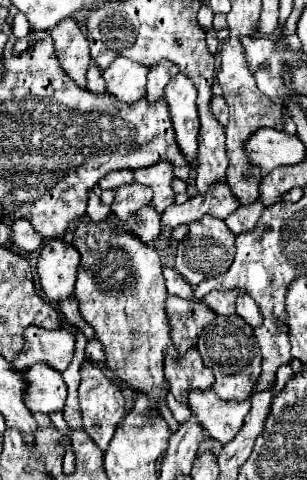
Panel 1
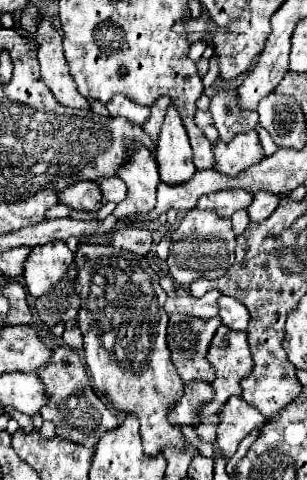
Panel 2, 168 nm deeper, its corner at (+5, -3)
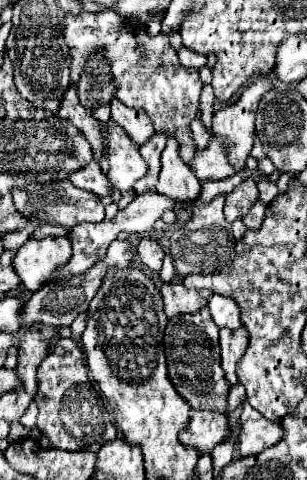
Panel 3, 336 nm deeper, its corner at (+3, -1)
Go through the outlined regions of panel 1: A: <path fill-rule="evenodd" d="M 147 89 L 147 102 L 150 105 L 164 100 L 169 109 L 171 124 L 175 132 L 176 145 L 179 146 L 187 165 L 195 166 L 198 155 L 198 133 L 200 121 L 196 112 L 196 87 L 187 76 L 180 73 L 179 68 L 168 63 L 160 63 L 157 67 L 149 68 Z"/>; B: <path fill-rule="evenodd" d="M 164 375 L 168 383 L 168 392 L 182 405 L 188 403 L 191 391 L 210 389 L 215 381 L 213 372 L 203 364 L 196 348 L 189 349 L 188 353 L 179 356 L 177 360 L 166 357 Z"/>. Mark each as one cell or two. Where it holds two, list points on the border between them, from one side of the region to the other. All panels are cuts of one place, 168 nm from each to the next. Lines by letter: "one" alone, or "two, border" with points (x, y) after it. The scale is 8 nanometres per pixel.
A: two, border (179, 73), (173, 76), (163, 89), (164, 99)
B: one

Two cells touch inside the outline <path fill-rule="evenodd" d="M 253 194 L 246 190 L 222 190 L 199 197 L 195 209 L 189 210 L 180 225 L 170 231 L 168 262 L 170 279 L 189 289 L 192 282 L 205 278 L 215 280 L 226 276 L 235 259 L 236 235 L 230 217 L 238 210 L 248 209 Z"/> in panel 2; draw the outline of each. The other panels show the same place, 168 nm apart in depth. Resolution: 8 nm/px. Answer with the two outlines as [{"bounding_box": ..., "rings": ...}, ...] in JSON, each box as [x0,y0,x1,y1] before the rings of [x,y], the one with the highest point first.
[{"bounding_box":[195,190,253,219],"rings":[[[222,190],[200,196],[195,210],[212,210],[222,218],[230,219],[234,212],[248,209],[252,199],[253,194],[246,190]]]},{"bounding_box":[168,210,236,289],"rings":[[[189,210],[180,225],[170,231],[168,262],[170,279],[189,289],[192,282],[205,278],[215,280],[226,276],[235,259],[236,235],[231,220],[222,218],[212,210]]]}]

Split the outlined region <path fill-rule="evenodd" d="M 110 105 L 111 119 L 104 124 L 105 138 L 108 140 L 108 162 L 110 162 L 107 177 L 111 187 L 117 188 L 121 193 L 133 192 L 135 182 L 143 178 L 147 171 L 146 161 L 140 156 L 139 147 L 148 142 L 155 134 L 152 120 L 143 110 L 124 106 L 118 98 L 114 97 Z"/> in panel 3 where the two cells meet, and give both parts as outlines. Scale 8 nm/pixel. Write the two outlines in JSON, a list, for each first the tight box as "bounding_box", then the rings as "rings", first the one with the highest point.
[{"bounding_box":[109,97,155,147],"rings":[[[116,97],[109,105],[113,122],[122,126],[137,146],[142,147],[155,134],[152,120],[148,114],[145,114],[145,111],[124,106]]]},{"bounding_box":[103,119,147,193],"rings":[[[112,119],[108,120],[103,128],[108,140],[109,183],[121,193],[133,192],[135,182],[143,178],[147,171],[146,161],[140,156],[139,146],[134,144],[124,128],[116,125]]]}]

